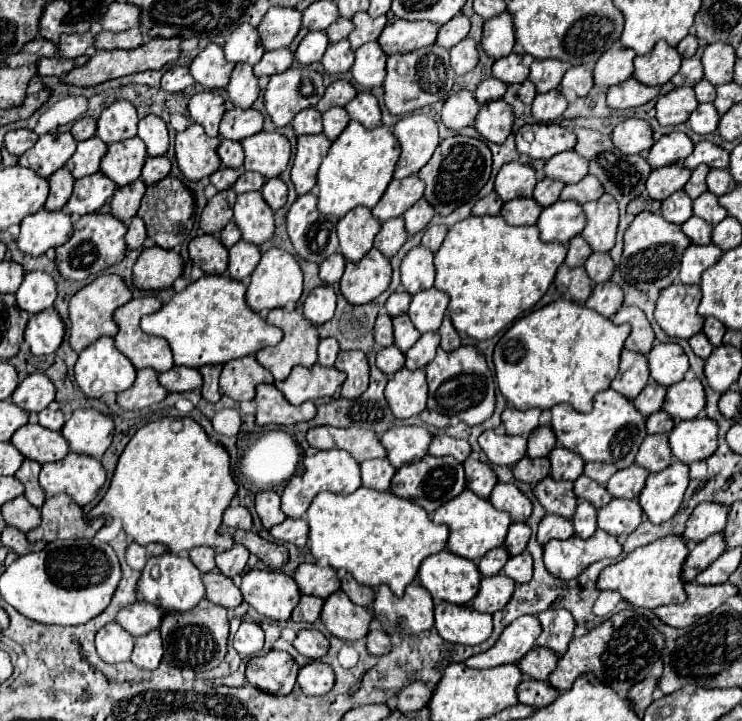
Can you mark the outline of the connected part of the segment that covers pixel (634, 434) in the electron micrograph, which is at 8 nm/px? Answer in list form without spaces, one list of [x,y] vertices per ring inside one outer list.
[[[605,389],[595,395],[593,411],[579,413],[569,405],[555,405],[551,409],[551,429],[565,449],[571,449],[583,457],[583,461],[601,461],[611,463],[617,469],[633,465],[637,449],[645,439],[645,417],[633,407],[633,403],[621,397],[613,389]]]

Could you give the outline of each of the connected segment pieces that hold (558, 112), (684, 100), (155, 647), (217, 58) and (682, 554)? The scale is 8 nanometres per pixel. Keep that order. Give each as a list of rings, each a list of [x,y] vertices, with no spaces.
[[[559,89],[547,91],[543,95],[537,95],[533,101],[533,117],[541,123],[551,123],[563,115],[567,109],[567,99]]]
[[[677,87],[669,91],[667,95],[661,95],[657,99],[657,121],[663,127],[675,127],[679,123],[685,123],[689,113],[697,107],[697,99],[691,87]]]
[[[157,631],[147,633],[139,639],[135,639],[135,649],[131,655],[131,661],[139,669],[157,669],[163,657],[163,643]]]
[[[207,45],[189,67],[193,79],[203,89],[223,89],[233,71],[233,63],[225,61],[219,45]]]
[[[667,535],[651,545],[639,547],[629,553],[625,559],[605,567],[597,579],[599,589],[615,589],[623,599],[637,607],[655,609],[659,605],[683,603],[687,599],[685,579],[683,579],[683,563],[689,555],[689,549],[681,535]]]

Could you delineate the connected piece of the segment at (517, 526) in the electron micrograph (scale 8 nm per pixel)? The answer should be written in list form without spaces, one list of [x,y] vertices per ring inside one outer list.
[[[511,523],[503,547],[507,549],[509,555],[519,555],[525,551],[529,535],[531,535],[531,529],[527,527],[527,523]]]

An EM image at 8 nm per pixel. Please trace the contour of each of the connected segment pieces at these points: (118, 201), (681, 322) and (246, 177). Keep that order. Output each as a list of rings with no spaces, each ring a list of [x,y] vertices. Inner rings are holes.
[[[141,179],[129,183],[127,187],[117,187],[117,191],[111,197],[111,215],[119,221],[129,221],[131,217],[135,217],[143,193],[145,183]]]
[[[677,281],[661,291],[655,307],[655,321],[669,337],[689,339],[703,329],[703,317],[697,313],[699,301],[699,285],[683,285]]]
[[[243,171],[241,177],[235,181],[233,185],[233,191],[237,195],[241,193],[247,193],[247,191],[259,191],[265,183],[265,177],[261,173],[255,173],[255,171]]]

